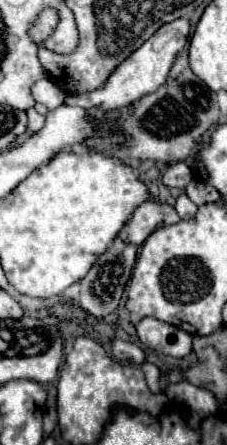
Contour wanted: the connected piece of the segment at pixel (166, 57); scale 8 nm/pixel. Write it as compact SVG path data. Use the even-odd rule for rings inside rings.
M180 17L172 23L162 25L158 29L158 33L154 33L140 49L130 53L130 57L126 57L126 61L122 61L122 65L118 65L118 69L114 69L114 73L108 77L104 89L94 89L90 93L66 93L64 103L66 105L76 105L76 107L82 107L82 109L96 107L96 109L106 113L106 111L122 109L122 107L138 101L146 93L154 93L154 89L158 89L158 85L162 85L166 81L168 71L174 63L174 57L186 45L188 35L190 35L188 19Z

